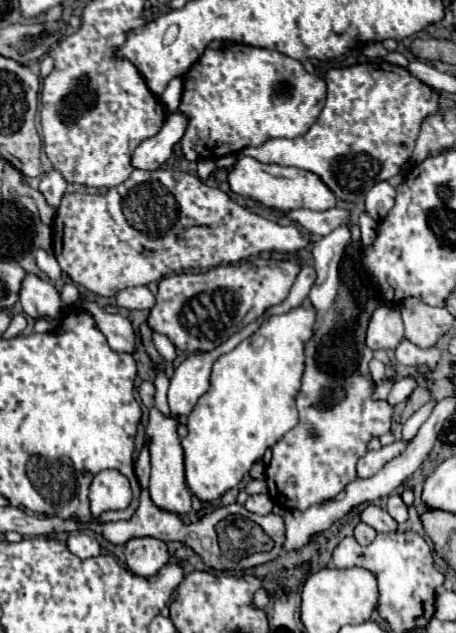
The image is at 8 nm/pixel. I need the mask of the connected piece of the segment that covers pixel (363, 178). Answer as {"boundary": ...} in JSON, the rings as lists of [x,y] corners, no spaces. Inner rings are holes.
{"boundary":[[[370,61],[362,65],[330,69],[326,73],[328,99],[318,121],[308,129],[306,135],[296,139],[268,139],[260,147],[244,147],[240,153],[250,155],[264,163],[292,165],[298,169],[314,171],[342,201],[358,201],[378,181],[386,181],[400,173],[402,165],[410,159],[420,125],[426,117],[438,113],[438,91],[424,85],[408,69],[392,65],[388,61]]]}

